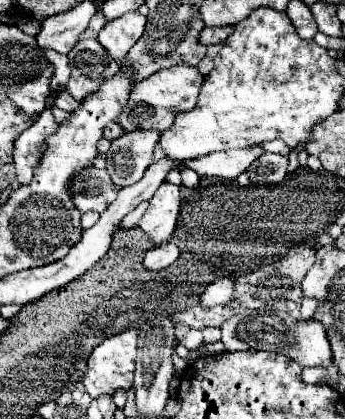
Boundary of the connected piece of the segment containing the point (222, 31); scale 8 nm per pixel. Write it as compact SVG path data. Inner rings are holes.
M218 26L218 28L204 28L200 32L200 44L204 46L210 46L210 44L218 44L218 42L224 42L226 36L232 32L232 26Z

